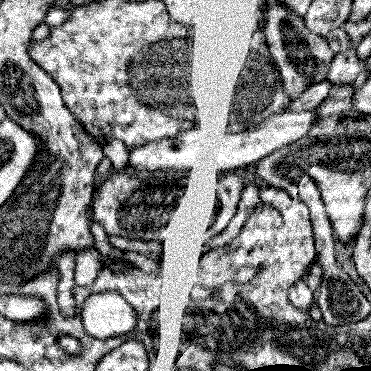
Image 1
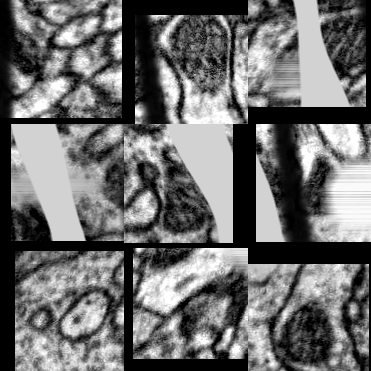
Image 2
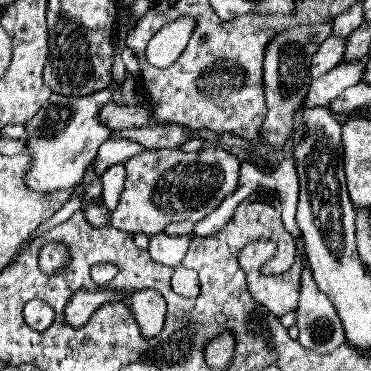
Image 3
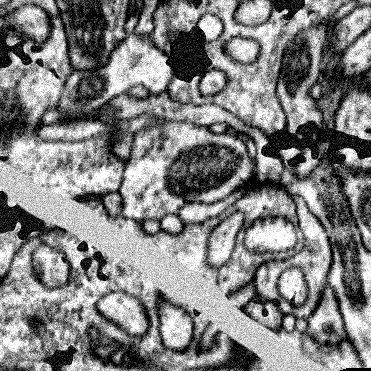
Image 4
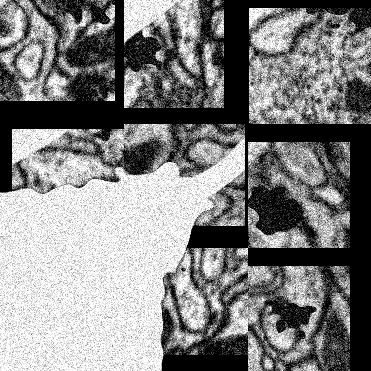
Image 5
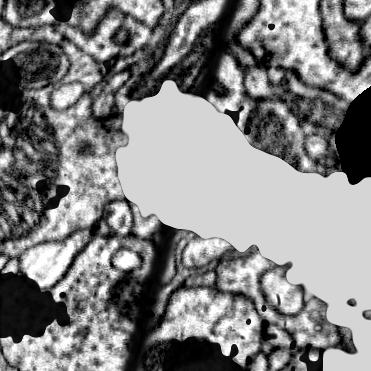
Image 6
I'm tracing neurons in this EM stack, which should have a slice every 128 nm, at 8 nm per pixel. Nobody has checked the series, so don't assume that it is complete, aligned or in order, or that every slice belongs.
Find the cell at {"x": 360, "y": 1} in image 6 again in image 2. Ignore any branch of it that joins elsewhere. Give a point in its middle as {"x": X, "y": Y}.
{"x": 57, "y": 62}

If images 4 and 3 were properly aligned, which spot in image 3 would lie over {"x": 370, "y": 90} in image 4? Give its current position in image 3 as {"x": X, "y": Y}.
{"x": 365, "y": 98}

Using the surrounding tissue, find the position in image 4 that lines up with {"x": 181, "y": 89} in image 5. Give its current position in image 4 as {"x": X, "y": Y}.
{"x": 324, "y": 80}

